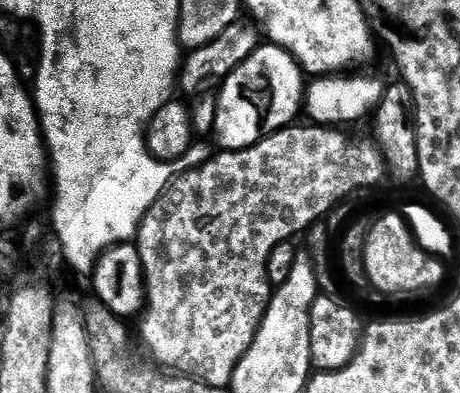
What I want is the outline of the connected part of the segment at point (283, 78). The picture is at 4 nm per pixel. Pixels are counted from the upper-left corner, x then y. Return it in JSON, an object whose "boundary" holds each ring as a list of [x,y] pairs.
{"boundary":[[[262,45],[253,55],[238,69],[234,69],[228,74],[228,78],[223,80],[218,91],[218,117],[216,118],[216,130],[214,139],[225,151],[241,151],[247,147],[253,147],[258,141],[262,141],[266,136],[273,135],[293,122],[296,114],[301,114],[302,104],[306,99],[306,75],[296,58],[289,51],[275,45]]]}

